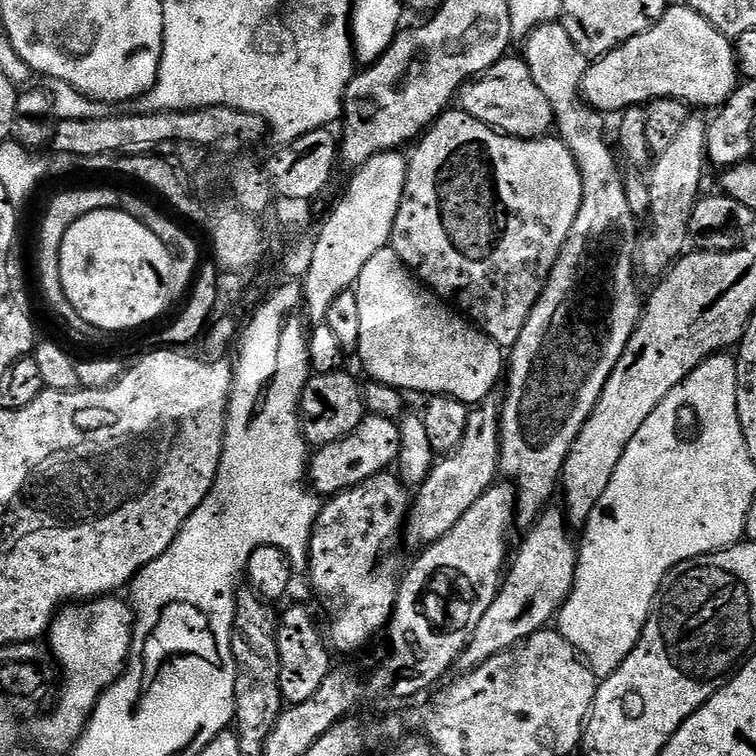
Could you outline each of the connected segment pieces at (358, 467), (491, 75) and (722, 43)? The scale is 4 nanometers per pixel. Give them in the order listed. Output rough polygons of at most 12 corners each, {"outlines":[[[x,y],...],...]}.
{"outlines":[[[368,414],[315,449],[321,497],[358,487],[399,458],[397,421]],[[523,59],[465,84],[459,107],[519,140],[547,137],[550,102]],[[680,2],[593,59],[582,95],[716,110],[741,80],[733,41]]]}

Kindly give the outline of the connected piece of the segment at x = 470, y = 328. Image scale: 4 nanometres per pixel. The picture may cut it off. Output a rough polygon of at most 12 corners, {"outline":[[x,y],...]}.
{"outline":[[393,248],[362,266],[358,357],[375,383],[493,395],[500,345]]}

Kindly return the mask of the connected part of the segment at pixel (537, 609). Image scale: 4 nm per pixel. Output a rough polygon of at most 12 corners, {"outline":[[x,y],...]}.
{"outline":[[552,506],[511,557],[461,673],[543,632],[576,581]]}

